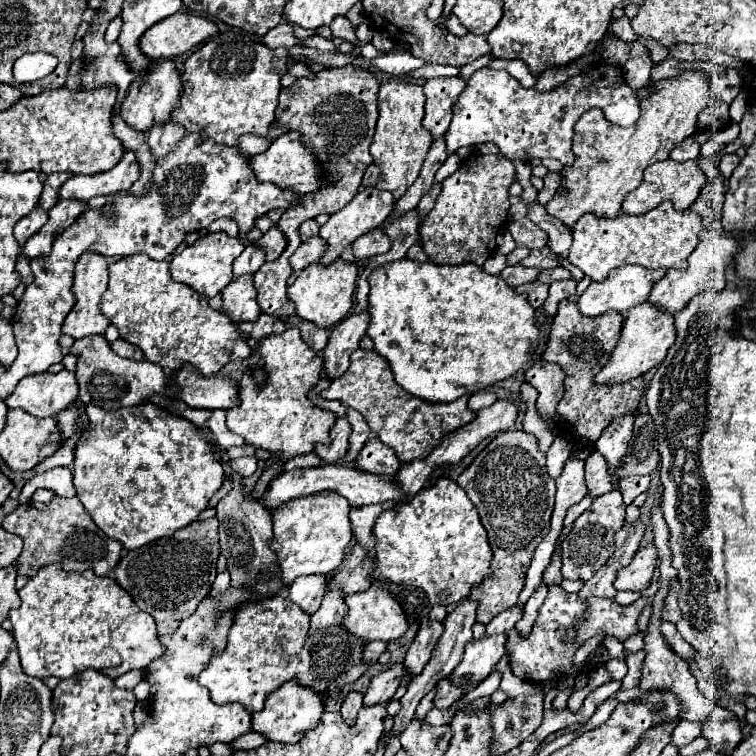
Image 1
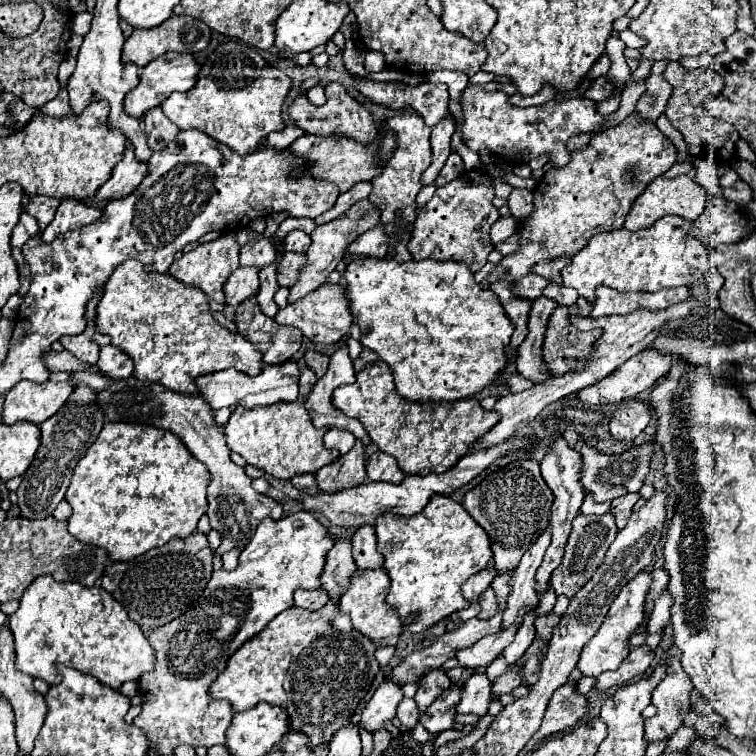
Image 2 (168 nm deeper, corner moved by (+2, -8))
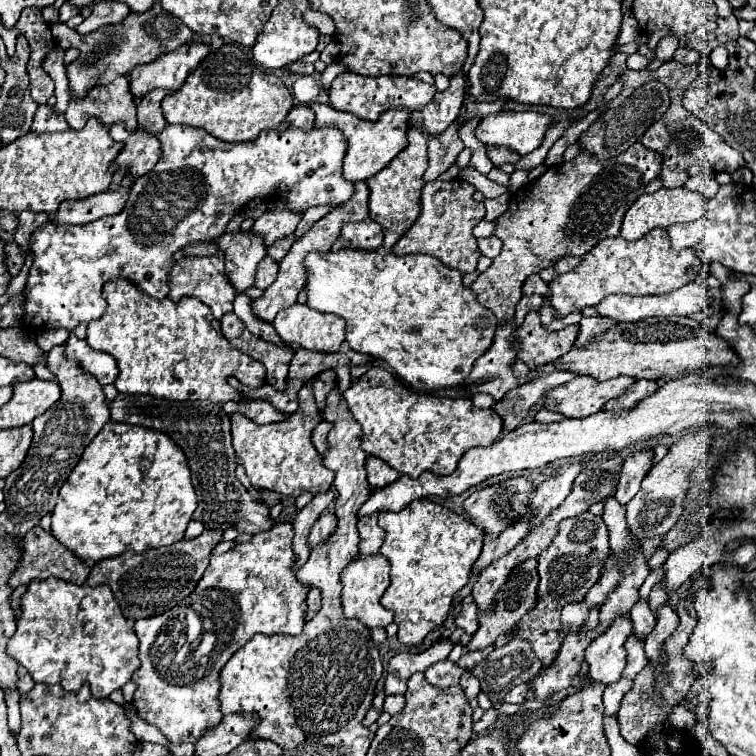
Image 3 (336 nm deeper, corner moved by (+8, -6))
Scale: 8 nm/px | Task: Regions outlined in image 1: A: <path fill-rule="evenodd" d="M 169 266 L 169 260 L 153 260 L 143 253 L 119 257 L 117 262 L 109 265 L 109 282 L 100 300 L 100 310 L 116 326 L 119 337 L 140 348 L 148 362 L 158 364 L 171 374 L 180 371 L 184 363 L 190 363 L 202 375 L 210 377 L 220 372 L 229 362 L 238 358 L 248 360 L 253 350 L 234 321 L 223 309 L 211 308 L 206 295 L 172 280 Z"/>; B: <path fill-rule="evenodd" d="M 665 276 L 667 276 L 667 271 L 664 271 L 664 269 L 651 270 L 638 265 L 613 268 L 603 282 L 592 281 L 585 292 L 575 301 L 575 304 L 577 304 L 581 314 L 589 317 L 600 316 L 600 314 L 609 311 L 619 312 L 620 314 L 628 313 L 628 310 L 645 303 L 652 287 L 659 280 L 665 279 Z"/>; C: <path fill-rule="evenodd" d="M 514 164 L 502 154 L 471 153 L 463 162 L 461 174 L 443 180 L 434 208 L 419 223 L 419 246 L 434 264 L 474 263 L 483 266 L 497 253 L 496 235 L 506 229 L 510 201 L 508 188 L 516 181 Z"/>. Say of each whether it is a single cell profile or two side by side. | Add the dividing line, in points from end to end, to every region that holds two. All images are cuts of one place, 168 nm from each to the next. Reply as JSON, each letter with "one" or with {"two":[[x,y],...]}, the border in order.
{"A":"one","B":"one","C":"one"}

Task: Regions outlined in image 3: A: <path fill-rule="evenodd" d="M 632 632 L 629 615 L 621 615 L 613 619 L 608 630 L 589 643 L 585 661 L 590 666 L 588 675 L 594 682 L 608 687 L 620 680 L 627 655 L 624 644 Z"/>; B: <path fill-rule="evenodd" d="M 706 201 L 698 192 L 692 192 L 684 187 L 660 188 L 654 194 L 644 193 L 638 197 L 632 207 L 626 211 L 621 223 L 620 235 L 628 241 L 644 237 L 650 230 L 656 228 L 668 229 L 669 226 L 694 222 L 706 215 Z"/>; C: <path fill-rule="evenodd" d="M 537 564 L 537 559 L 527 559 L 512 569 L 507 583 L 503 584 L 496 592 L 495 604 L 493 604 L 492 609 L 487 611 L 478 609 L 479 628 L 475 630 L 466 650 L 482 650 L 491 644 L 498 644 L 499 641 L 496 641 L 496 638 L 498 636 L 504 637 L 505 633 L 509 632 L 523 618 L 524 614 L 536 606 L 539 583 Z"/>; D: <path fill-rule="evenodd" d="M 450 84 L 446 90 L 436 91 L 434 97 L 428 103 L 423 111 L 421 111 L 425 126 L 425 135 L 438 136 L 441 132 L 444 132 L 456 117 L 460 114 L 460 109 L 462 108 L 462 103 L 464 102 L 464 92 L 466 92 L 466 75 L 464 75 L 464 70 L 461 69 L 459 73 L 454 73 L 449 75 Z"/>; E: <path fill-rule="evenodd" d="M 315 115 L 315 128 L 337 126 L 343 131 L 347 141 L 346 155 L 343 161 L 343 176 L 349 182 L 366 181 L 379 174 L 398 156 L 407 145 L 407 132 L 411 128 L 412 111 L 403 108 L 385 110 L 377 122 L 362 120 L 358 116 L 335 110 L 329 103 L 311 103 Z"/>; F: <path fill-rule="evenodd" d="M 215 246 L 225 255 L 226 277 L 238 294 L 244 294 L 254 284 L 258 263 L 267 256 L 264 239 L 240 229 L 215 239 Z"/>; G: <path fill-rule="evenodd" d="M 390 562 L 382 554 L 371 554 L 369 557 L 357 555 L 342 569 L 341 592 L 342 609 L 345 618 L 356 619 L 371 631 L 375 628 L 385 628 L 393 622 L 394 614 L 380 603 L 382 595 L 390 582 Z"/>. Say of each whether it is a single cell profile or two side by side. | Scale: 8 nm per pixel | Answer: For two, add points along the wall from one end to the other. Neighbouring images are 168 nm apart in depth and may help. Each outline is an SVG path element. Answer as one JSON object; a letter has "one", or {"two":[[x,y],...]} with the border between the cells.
{"A":"one","B":"one","C":"one","D":"one","E":"one","F":"one","G":"one"}

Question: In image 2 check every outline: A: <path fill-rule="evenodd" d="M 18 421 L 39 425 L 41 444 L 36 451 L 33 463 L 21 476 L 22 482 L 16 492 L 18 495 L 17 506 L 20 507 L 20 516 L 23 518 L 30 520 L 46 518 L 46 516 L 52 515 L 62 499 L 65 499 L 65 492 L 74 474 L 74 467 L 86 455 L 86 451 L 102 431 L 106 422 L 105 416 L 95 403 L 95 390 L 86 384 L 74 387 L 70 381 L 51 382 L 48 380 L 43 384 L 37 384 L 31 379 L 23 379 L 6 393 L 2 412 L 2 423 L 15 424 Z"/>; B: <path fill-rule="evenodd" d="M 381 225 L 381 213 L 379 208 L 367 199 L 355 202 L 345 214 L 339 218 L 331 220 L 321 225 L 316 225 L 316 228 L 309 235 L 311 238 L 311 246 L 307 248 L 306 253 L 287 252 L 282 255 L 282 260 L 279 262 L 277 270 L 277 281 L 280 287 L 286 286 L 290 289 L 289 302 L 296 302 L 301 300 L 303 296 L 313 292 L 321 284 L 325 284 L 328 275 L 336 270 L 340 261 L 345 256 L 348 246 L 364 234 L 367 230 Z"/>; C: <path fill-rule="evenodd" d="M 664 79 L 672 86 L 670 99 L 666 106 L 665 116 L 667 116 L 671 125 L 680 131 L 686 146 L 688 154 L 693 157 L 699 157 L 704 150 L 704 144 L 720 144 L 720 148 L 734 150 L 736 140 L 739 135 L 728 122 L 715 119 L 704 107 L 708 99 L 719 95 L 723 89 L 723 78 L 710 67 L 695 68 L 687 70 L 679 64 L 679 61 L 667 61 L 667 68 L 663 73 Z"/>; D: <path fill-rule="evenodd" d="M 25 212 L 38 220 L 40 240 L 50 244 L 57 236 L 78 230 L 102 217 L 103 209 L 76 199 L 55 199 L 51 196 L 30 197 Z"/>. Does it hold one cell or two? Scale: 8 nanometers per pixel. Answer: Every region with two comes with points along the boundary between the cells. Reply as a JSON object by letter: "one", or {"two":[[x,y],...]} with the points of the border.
{"A":{"two":[[75,387],[63,404],[50,417],[38,424]]},"B":{"two":[[306,253],[306,262],[298,273],[298,279],[290,288]]},"C":"one","D":{"two":[[61,199],[53,217],[43,230]]}}

